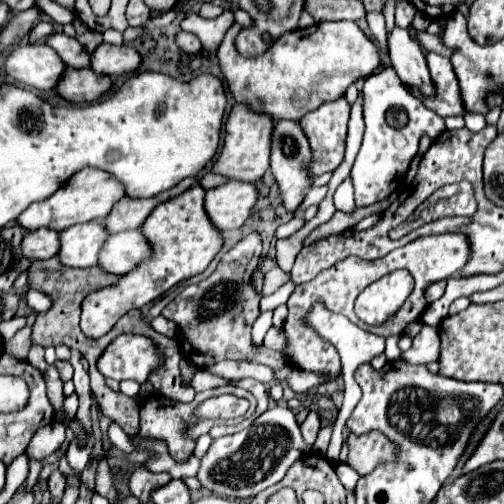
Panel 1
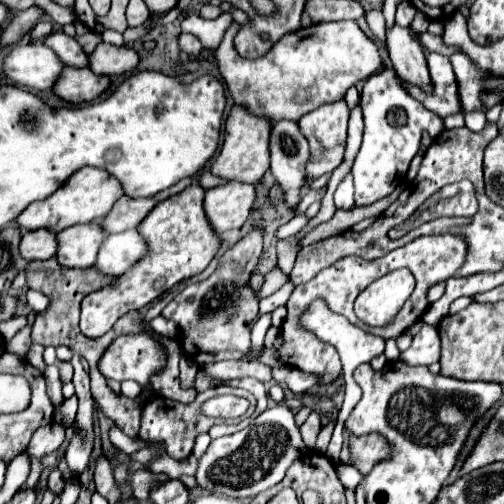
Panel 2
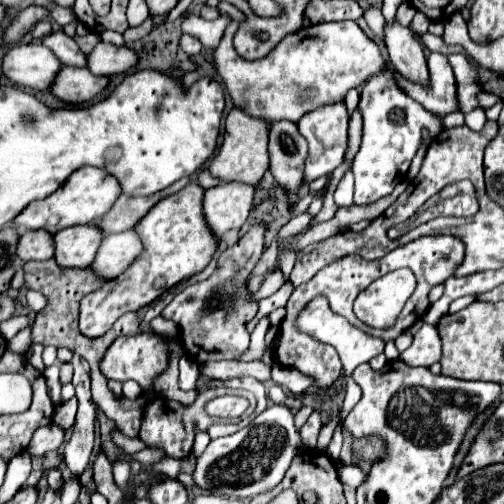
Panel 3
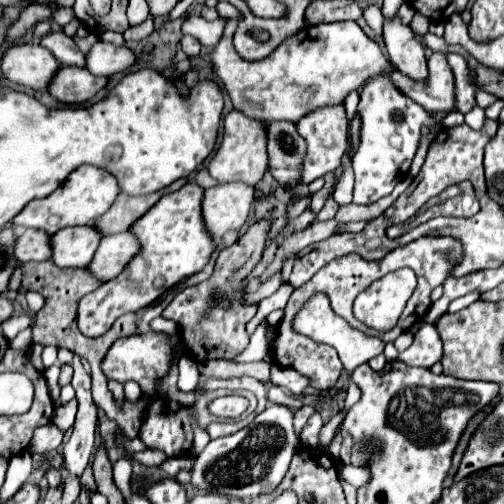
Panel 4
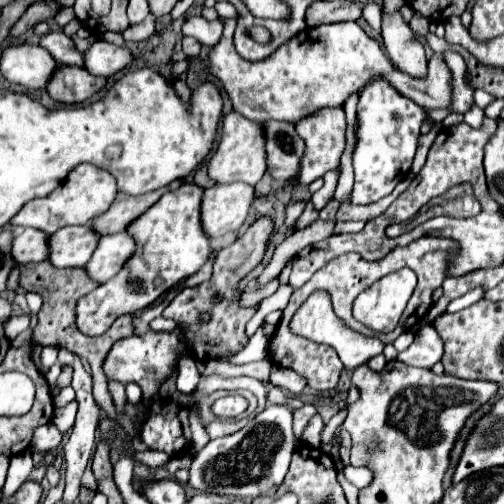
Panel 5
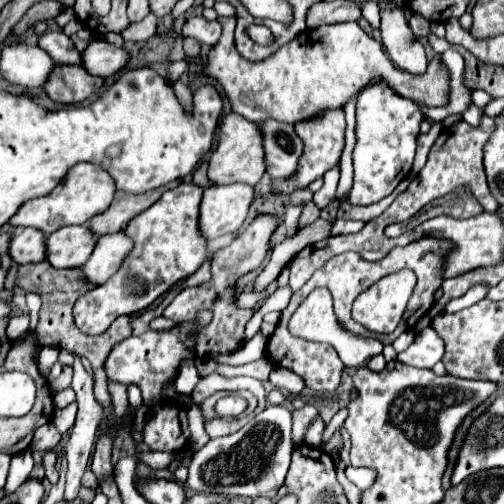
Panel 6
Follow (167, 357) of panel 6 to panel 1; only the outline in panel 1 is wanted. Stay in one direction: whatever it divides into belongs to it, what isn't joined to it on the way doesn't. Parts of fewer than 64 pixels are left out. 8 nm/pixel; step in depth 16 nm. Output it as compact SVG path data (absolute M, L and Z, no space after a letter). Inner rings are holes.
M120 334L102 352L96 364L98 372L114 380L136 380L144 384L152 368L160 364L160 356L150 338L138 334Z

